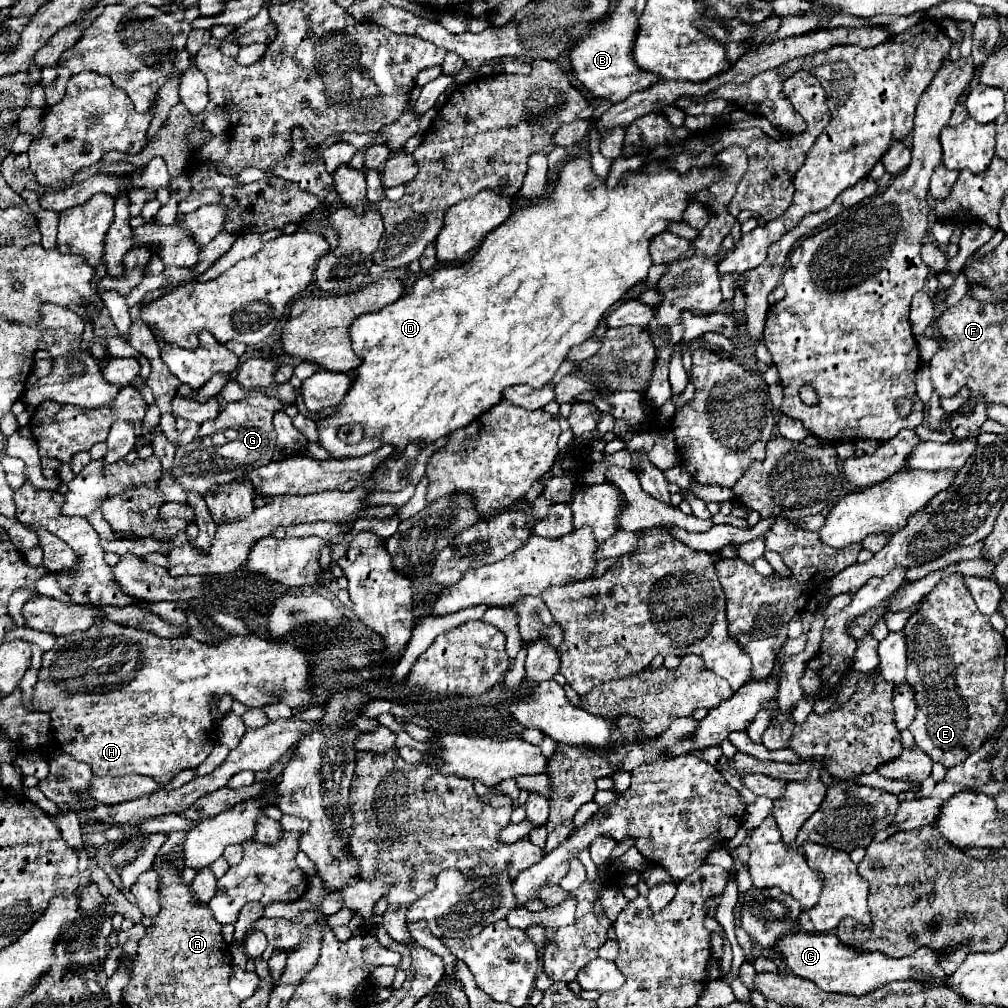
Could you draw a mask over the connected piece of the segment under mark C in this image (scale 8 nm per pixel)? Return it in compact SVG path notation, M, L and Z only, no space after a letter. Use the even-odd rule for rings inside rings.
M792 932L778 942L780 952L786 956L786 964L792 972L800 978L812 980L818 988L826 992L850 994L850 996L864 996L888 982L904 982L912 980L912 972L926 974L930 984L944 984L946 974L942 970L942 954L946 950L932 950L932 948L918 948L904 958L888 958L880 952L862 952L856 948L848 948L840 942L836 934L808 934L808 932Z

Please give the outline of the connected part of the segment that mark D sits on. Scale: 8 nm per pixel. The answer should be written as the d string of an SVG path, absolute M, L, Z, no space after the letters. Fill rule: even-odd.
M580 152L574 160L568 160L564 164L560 176L558 176L554 192L548 198L544 198L540 204L518 210L500 228L492 230L470 262L460 264L460 266L444 266L444 268L434 270L432 274L426 274L426 276L418 278L416 284L412 286L412 292L404 294L402 298L384 306L378 312L368 312L368 314L358 316L350 324L348 334L352 336L352 348L358 354L358 358L362 360L362 364L354 370L352 384L350 384L346 396L342 398L342 402L336 406L336 410L330 416L324 416L324 418L314 416L316 426L318 426L318 446L324 448L332 458L340 460L340 458L364 456L364 454L370 454L370 452L378 450L382 444L390 444L394 448L390 458L398 458L398 456L402 456L402 452L406 450L406 446L410 442L420 442L420 450L422 450L422 448L434 444L436 440L440 440L442 436L448 436L456 428L468 426L472 420L476 420L480 414L484 414L496 402L500 402L504 390L512 384L526 384L526 386L532 386L532 388L540 388L540 386L548 384L552 380L552 376L556 374L556 370L560 368L560 364L566 360L570 348L588 340L590 336L594 336L598 324L602 322L604 312L614 302L618 302L628 292L628 288L632 288L636 282L640 282L648 276L648 268L652 266L652 260L650 260L650 254L648 254L650 238L664 232L670 222L680 222L690 194L710 186L720 176L722 174L720 174L718 168L692 168L686 174L678 174L676 170L670 170L668 166L664 166L660 162L654 162L654 164L650 164L650 166L638 170L638 172L626 172L620 178L620 182L614 190L606 190L604 180L596 178L596 174L590 168L588 152ZM356 424L362 426L362 440L356 442L356 444L348 444L342 438L340 428L356 426Z

